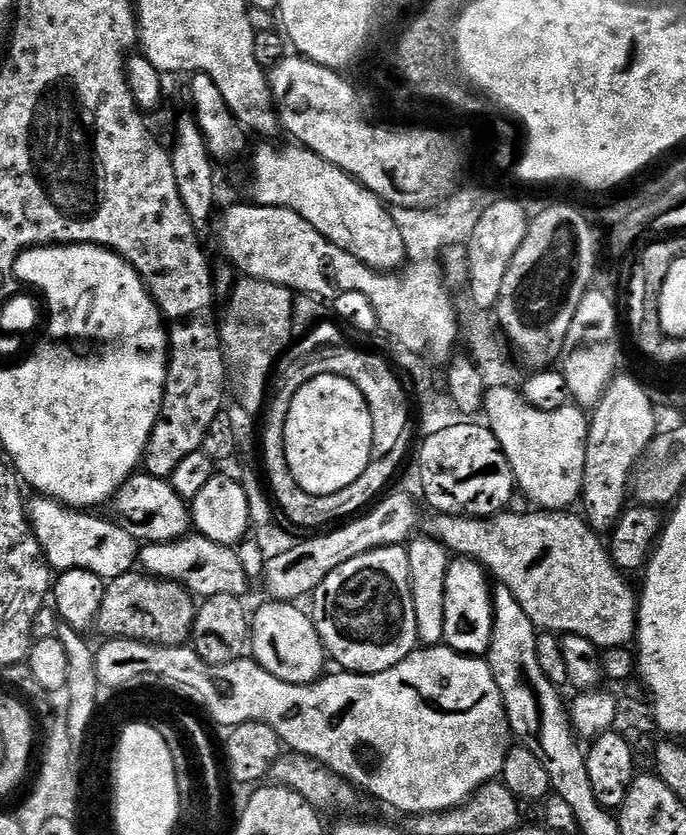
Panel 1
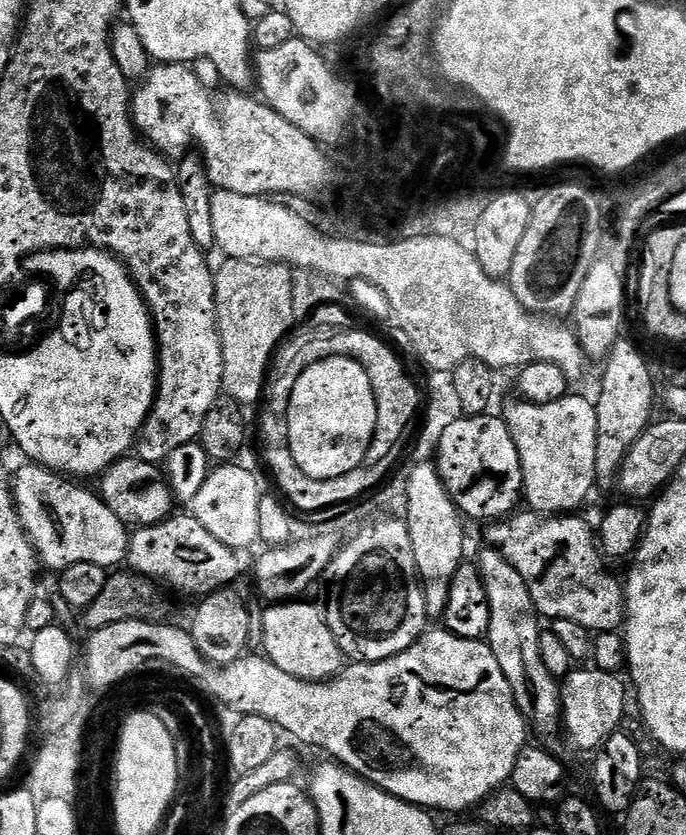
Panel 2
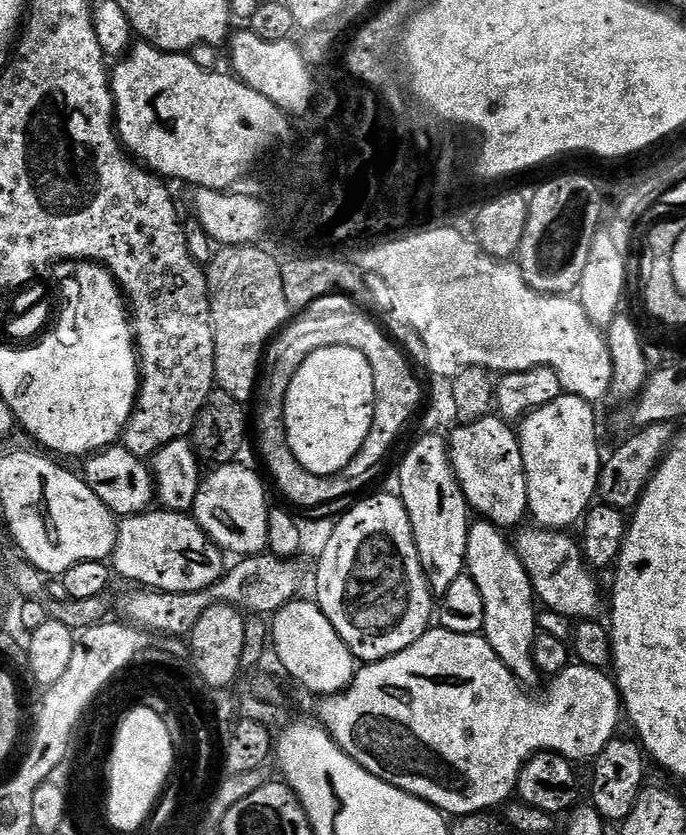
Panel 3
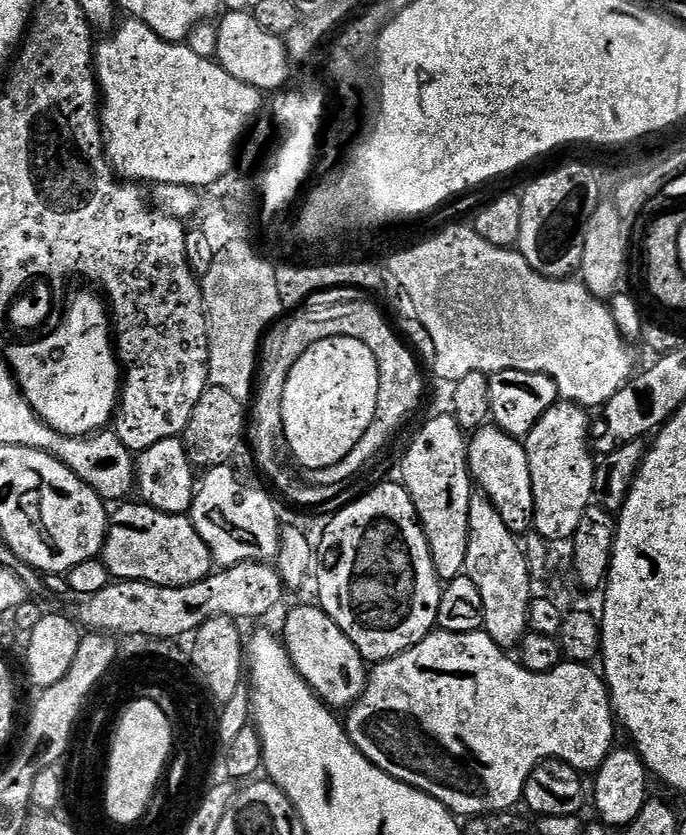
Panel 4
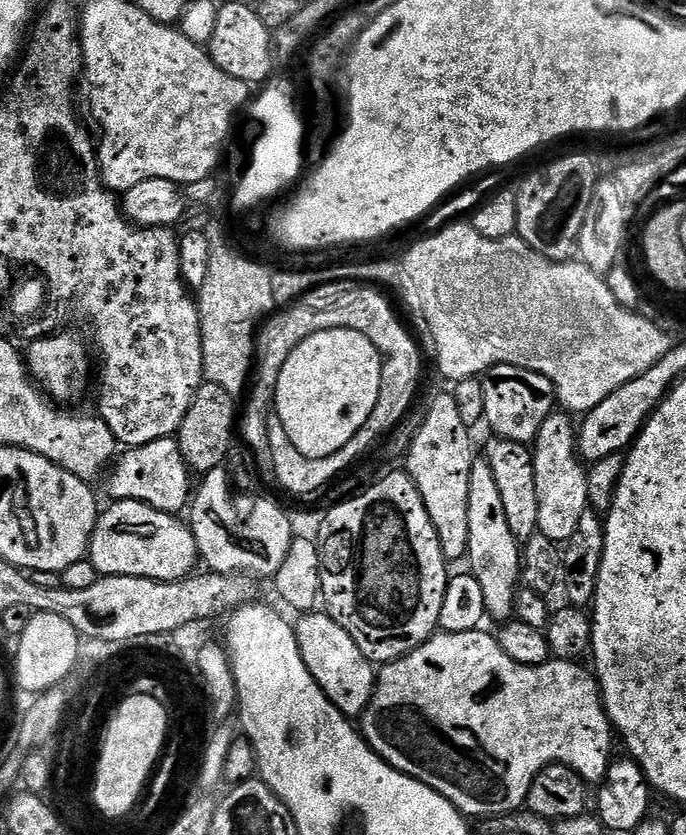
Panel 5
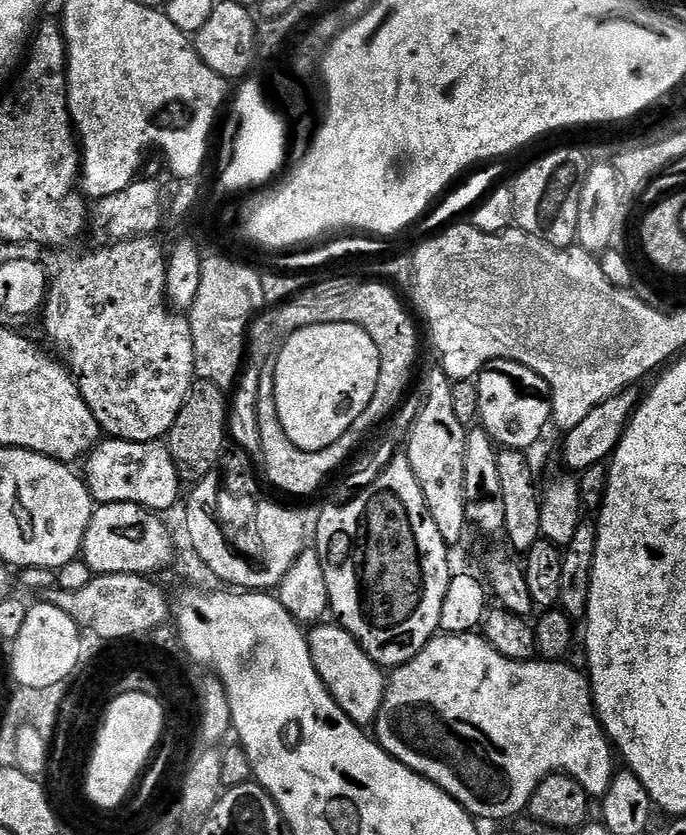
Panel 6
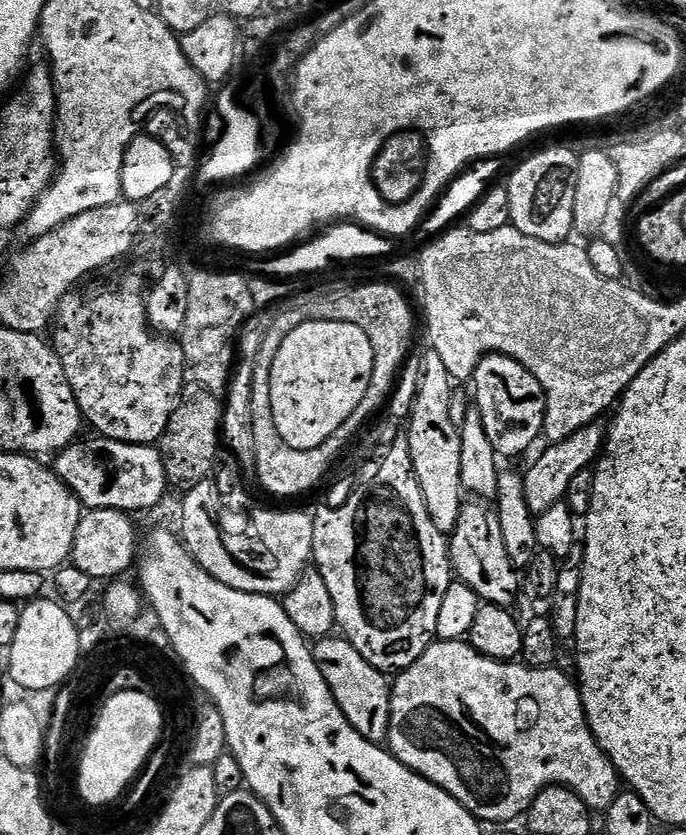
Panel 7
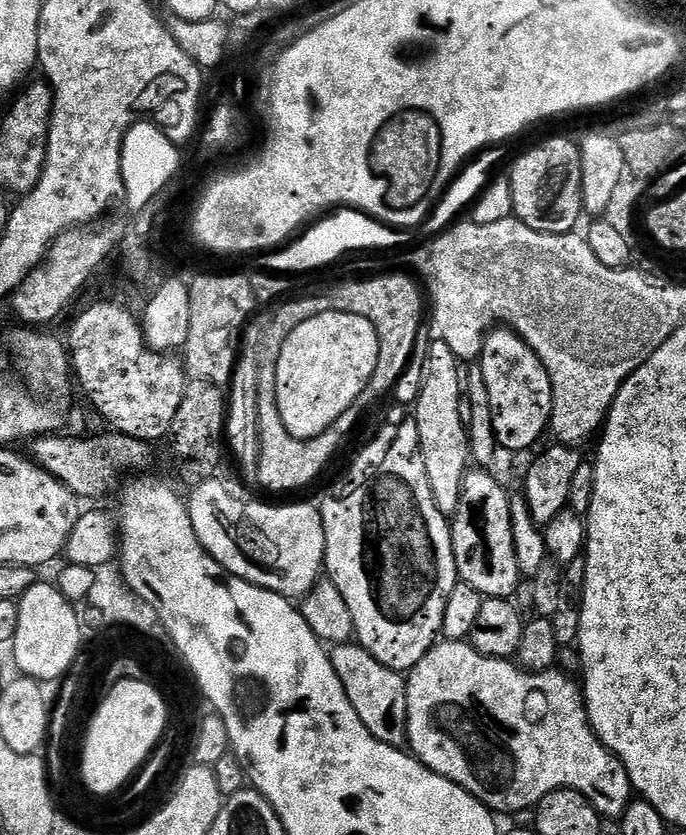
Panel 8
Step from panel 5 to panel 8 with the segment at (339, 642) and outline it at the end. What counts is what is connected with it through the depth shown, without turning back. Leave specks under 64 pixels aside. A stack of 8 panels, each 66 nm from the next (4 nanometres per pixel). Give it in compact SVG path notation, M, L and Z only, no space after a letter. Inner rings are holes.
M356 642L335 645L330 655L334 674L338 674L346 690L346 698L350 698L350 706L354 706L358 718L362 718L362 726L370 730L370 734L374 734L374 738L378 738L383 744L400 748L408 739L405 677L393 668L382 666L378 658L374 658Z

